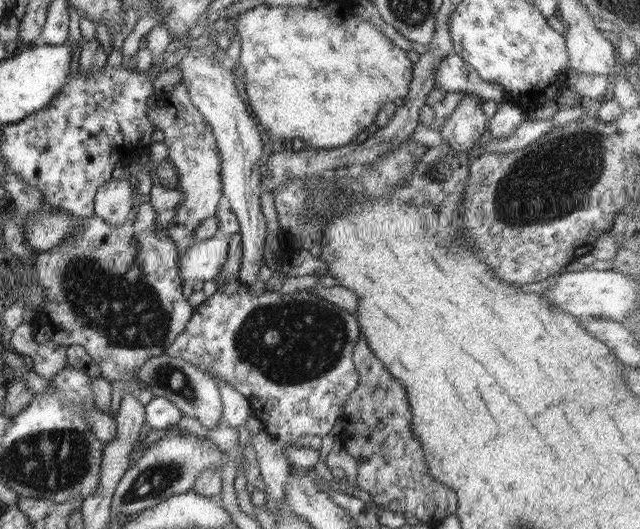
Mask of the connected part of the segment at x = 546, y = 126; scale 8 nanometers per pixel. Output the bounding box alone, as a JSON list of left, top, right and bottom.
[480,118,554,155]

